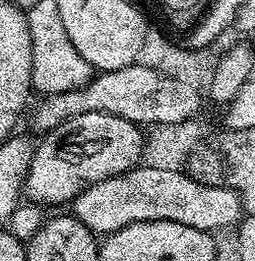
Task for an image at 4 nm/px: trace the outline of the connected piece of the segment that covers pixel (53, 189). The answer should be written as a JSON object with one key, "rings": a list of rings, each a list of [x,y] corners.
{"rings":[[[88,112],[67,118],[55,130],[36,141],[31,166],[23,189],[32,203],[40,206],[72,202],[92,184],[110,176],[123,175],[142,163],[146,133],[127,118],[106,112]]]}

